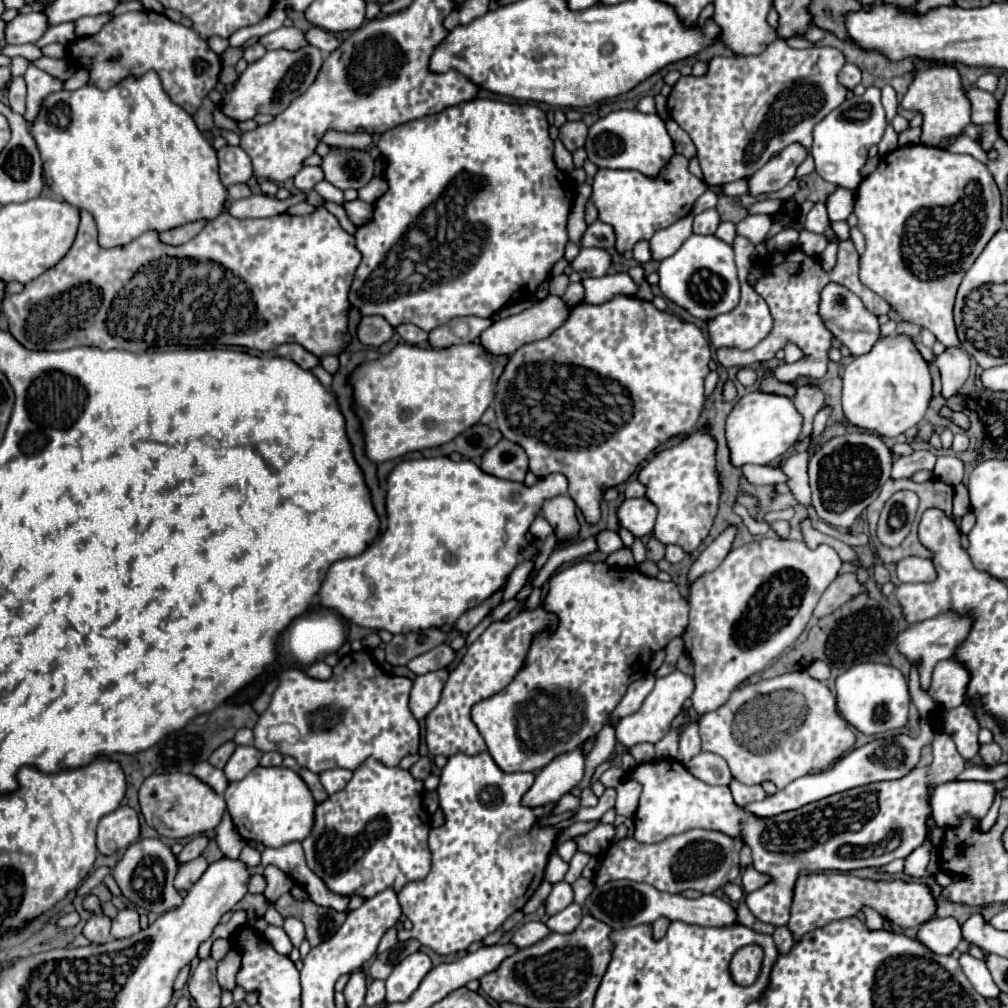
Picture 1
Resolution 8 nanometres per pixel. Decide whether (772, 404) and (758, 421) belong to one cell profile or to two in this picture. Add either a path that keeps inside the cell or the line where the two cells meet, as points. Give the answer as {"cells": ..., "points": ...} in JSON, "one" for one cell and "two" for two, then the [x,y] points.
{"cells":"one","points":[[765,413]]}

